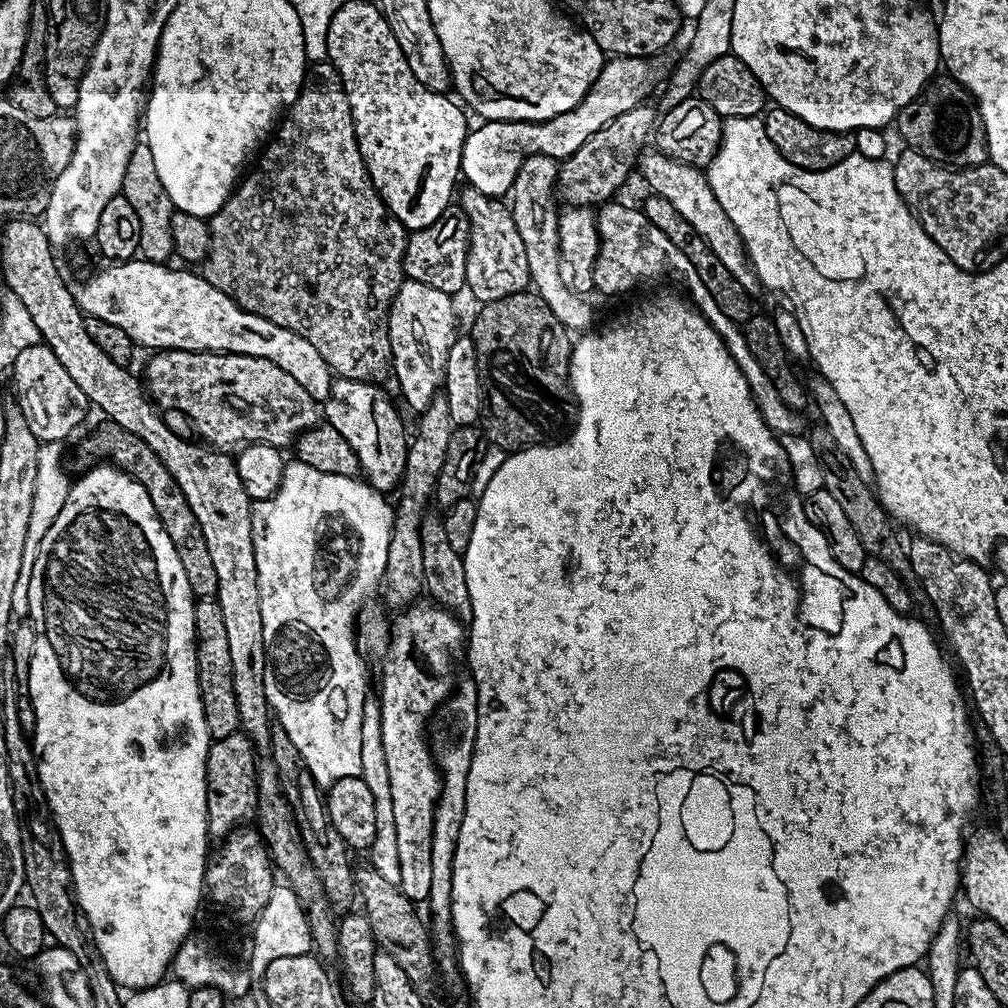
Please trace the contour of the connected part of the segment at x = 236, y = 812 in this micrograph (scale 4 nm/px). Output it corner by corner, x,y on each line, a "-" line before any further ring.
241,731
221,740
212,740
206,758
206,806
208,834
213,841
223,841
253,815
256,806
256,750

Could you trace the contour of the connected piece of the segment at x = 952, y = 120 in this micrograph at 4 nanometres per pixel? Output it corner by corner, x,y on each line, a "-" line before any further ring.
937,75
929,80
927,88
916,99
907,104
894,121
895,127
900,127
900,136
905,140
907,147
913,152
921,152
926,158
936,163
953,168
973,168
988,160
988,147
986,146
986,132
980,112
976,109
976,102
972,93
966,91
951,76

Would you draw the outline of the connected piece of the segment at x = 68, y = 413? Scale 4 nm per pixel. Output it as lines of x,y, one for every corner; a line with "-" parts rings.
43,342
34,346
26,346
26,350
22,350
17,360
13,362
10,375
12,375
12,388
16,391
14,403
20,407
30,430
41,442
67,441
67,436
83,422
84,415
90,412
86,394
82,394
81,388
74,383
74,378
70,378
70,374
66,374
62,362
58,362
58,358
54,358
54,350
47,348

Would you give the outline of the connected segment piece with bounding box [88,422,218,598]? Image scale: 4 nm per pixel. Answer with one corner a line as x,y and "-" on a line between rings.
105,423
100,436
92,436
88,440
88,452
96,458
107,458
115,467
120,468
127,476
133,476
150,494
150,502
154,502
154,510
166,530
170,534
170,542
174,542
174,550
178,550
178,558
182,562
182,570
186,570
186,582
190,582
193,593
200,598
215,597
218,590
218,574
214,574
214,561
210,558
210,550
206,546
206,538
202,538
202,526
198,526
198,518
194,518
194,510
186,502
178,482
162,466
158,454
138,438
138,434
130,434
130,430
122,430
117,424

